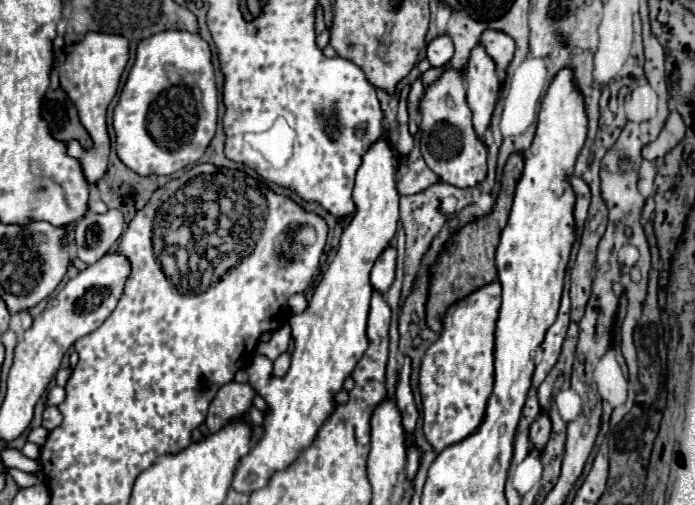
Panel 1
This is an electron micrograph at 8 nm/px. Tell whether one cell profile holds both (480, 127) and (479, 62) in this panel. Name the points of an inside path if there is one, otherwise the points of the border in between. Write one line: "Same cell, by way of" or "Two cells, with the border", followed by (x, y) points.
Same cell, by way of (483, 114)

